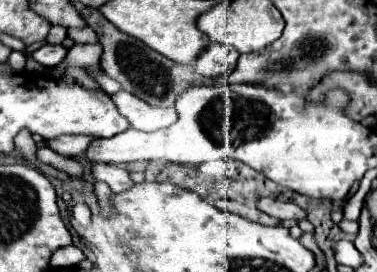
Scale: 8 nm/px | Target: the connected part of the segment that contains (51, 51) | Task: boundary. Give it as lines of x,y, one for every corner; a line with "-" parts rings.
44,44
36,52
32,52
32,58
36,62
40,62
42,66
54,68
54,66
58,66
66,58
66,54
68,54
68,50
62,44
54,44
54,46
52,44

